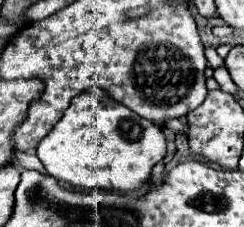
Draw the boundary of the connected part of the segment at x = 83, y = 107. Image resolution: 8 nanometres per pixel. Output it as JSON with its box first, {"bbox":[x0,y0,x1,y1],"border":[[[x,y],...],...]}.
{"bbox":[37,89,167,191],"border":[[[101,89],[77,95],[63,119],[41,139],[37,157],[47,173],[81,189],[133,191],[147,183],[151,169],[165,157],[167,141],[155,123],[113,101]]]}

